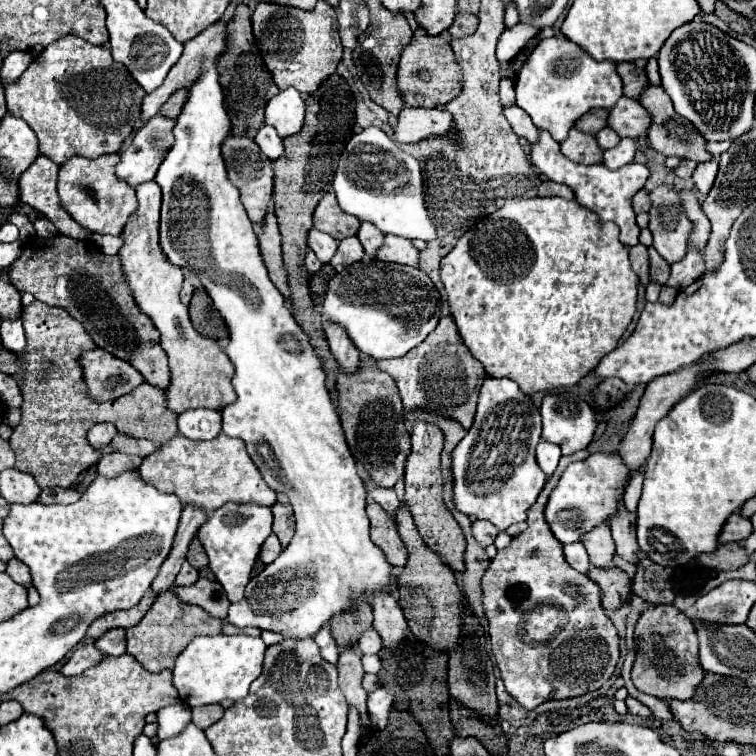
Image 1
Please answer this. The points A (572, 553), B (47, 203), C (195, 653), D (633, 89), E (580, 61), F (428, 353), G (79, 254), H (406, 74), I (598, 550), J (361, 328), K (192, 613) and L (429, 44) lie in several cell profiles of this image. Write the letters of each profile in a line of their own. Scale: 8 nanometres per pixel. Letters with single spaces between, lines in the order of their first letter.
A
B
C
D
E
F
G
H L
I
J
K

